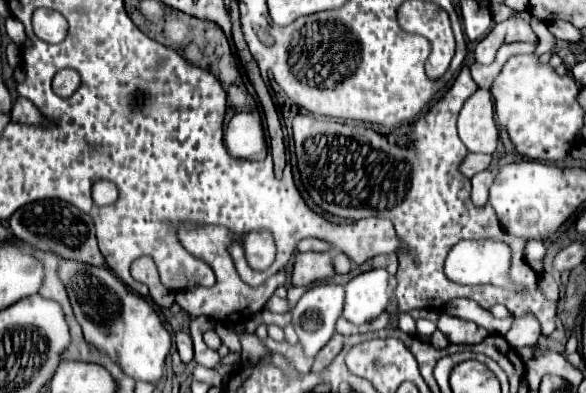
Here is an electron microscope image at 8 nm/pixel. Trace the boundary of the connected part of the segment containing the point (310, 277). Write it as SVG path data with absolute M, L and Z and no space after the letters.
M298 253L292 267L292 285L308 287L316 281L334 277L332 257L328 253Z

